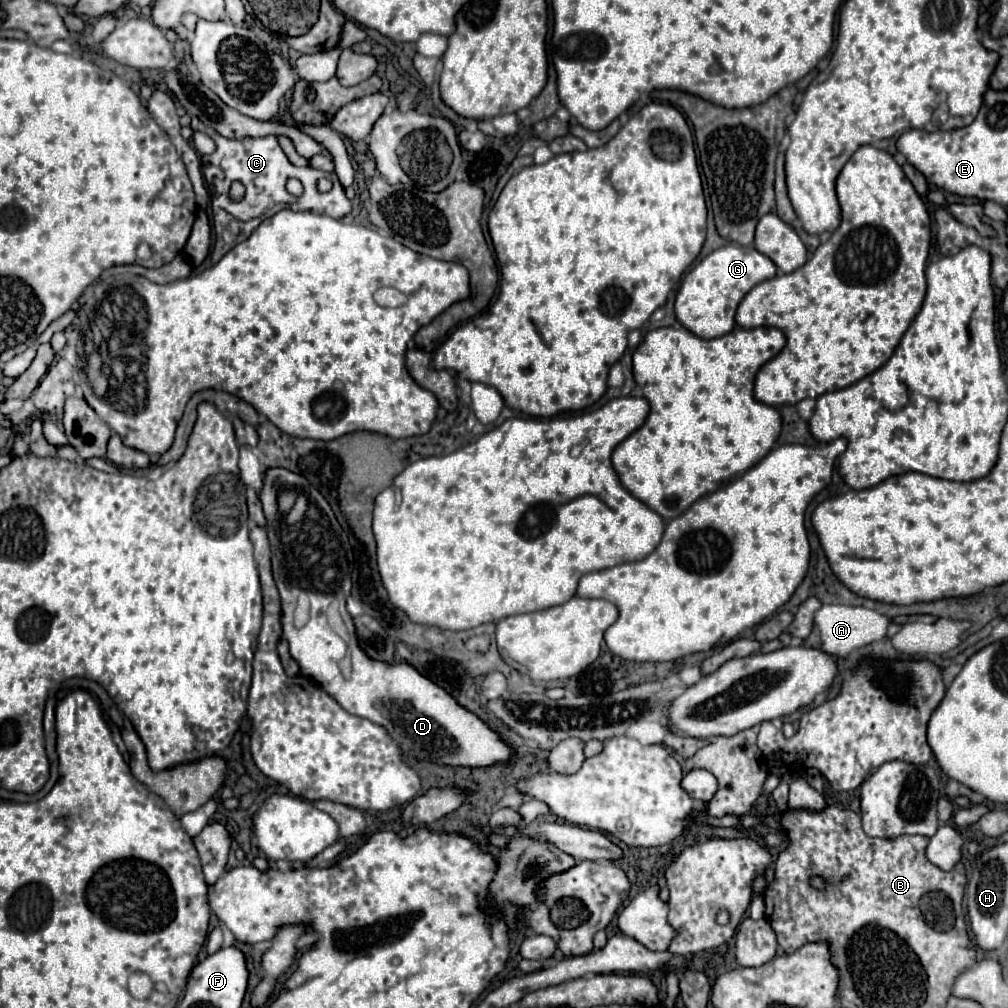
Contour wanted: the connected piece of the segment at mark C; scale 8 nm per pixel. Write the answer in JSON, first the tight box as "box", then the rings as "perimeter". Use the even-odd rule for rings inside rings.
{"box":[191,117,325,263],"perimeter":[[[193,117],[191,121],[191,129],[193,131],[203,131],[207,133],[215,143],[217,143],[217,149],[215,153],[211,155],[203,155],[201,157],[201,171],[203,171],[203,177],[213,193],[213,199],[215,199],[215,207],[213,207],[213,227],[215,227],[215,247],[213,247],[213,253],[211,253],[211,259],[213,263],[217,263],[227,251],[229,247],[221,247],[221,239],[223,243],[235,247],[237,243],[241,243],[243,239],[247,239],[253,229],[261,223],[261,213],[271,205],[271,203],[285,203],[285,209],[293,209],[293,211],[307,211],[303,209],[305,203],[299,203],[299,201],[293,201],[293,195],[287,193],[285,189],[285,183],[289,177],[295,177],[303,183],[303,195],[301,199],[309,199],[311,195],[317,195],[317,189],[315,189],[315,183],[319,177],[323,177],[325,173],[319,171],[319,169],[313,169],[313,167],[295,167],[287,155],[283,153],[283,149],[279,147],[277,143],[277,137],[275,135],[267,135],[267,137],[257,137],[257,139],[223,139],[223,135],[219,135],[213,127],[207,127],[203,125],[197,117]],[[233,181],[241,181],[247,189],[243,201],[239,203],[233,203],[229,199],[229,187]],[[251,219],[251,221],[249,221]],[[233,231],[235,233],[229,233]],[[225,237],[231,237],[229,241]]]}

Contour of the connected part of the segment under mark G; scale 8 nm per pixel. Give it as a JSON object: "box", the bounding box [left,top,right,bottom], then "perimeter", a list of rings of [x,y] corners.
{"box":[675,245,775,339],"perimeter":[[[723,245],[709,253],[685,275],[675,297],[675,317],[685,329],[699,335],[701,339],[715,339],[719,335],[725,335],[735,327],[735,311],[741,299],[747,295],[747,291],[775,275],[775,263],[757,249]]]}

